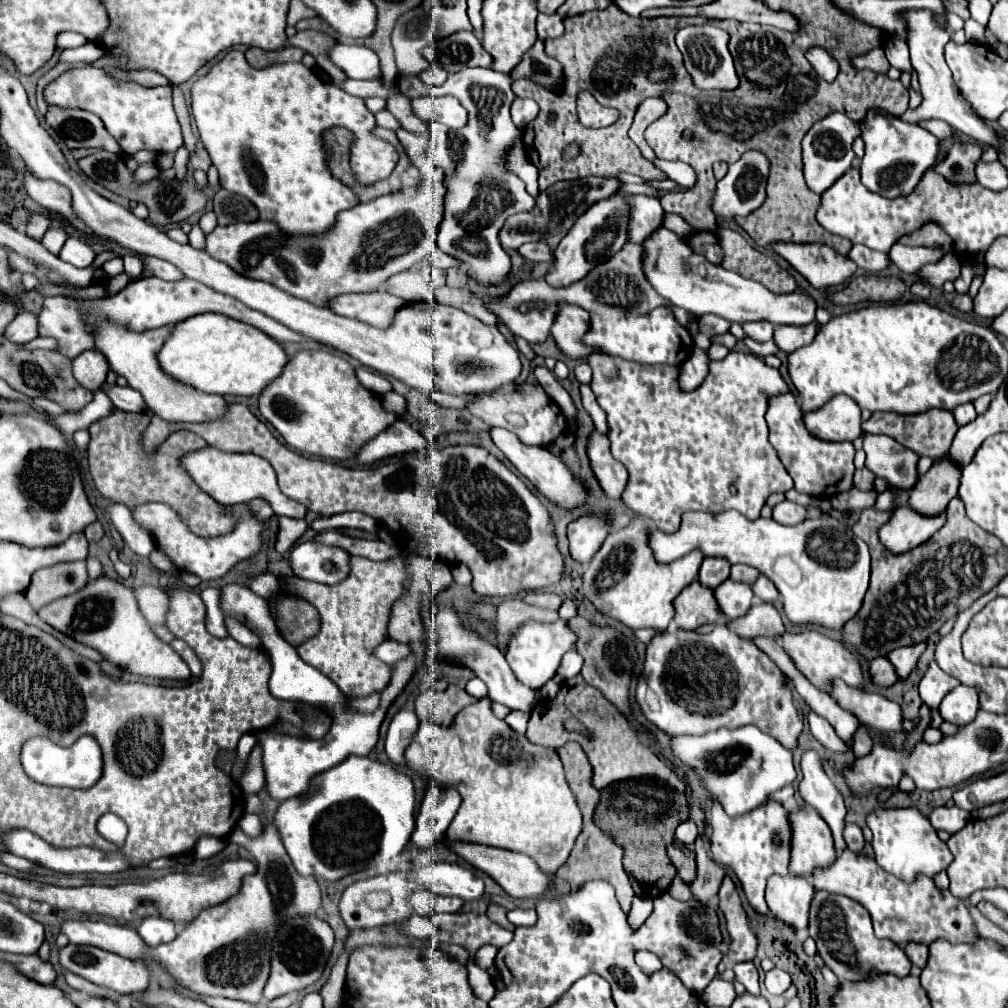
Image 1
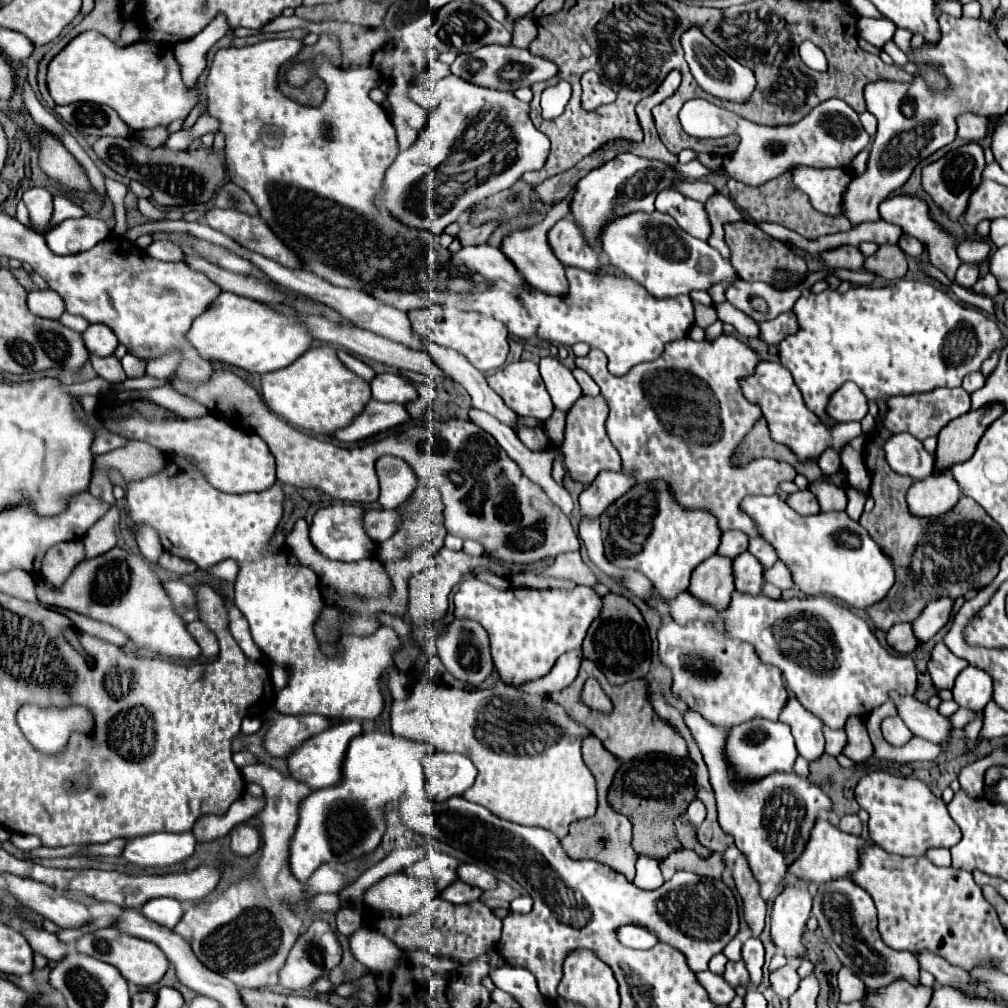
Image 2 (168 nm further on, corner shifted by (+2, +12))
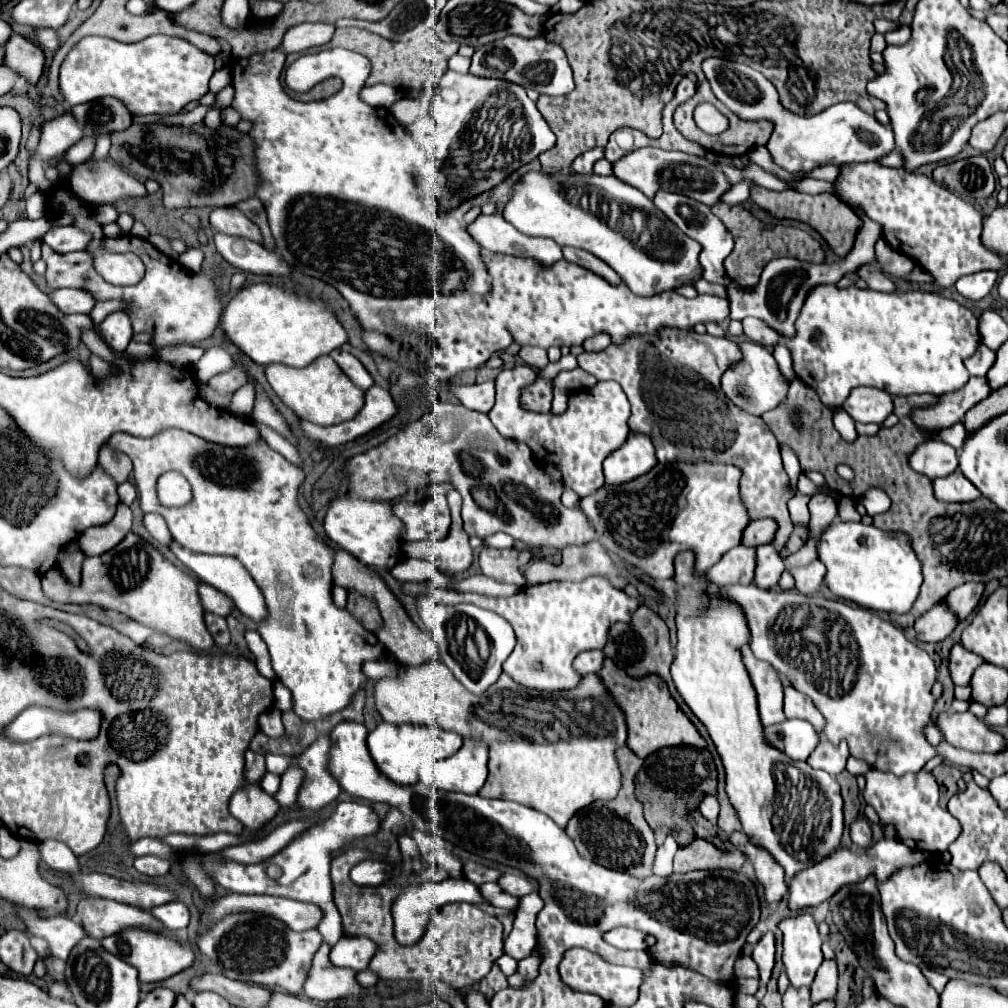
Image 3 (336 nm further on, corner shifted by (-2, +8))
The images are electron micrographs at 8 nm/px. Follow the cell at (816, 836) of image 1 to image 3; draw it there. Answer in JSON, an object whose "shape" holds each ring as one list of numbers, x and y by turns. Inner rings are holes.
{"shape":[[882,838,878,842,874,842,872,846,858,850,858,848,846,848,840,846,836,848,832,854,828,854,828,858,824,858,824,862,818,862,816,866,810,866,808,870,802,870,800,874,796,874,790,882,790,908,798,910,804,906,816,906,824,900,828,900,832,894,836,894,844,884,858,884,868,876,874,876,878,882,882,882,884,878,888,878,892,872,904,868,904,866,912,866,912,864,920,864,924,860,932,858,926,852,916,852,910,850,908,846,904,846,902,842,898,842,896,838]]}

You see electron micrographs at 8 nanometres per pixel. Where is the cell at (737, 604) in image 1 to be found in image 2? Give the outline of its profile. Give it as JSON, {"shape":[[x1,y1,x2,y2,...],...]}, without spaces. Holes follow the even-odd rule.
{"shape":[[750,552,734,558,736,562,736,590,744,590,746,594,760,594,764,584,764,566]]}

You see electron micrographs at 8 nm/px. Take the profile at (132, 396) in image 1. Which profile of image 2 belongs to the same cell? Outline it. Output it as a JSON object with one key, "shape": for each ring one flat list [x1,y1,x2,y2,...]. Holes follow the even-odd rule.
{"shape":[[92,354,90,356,90,362,92,362,96,374,102,376,104,380,108,380,110,384,120,384,120,382,126,380,126,374,122,370,122,364,120,364,120,360,114,354,108,356,108,358,100,358,100,356,94,356]]}

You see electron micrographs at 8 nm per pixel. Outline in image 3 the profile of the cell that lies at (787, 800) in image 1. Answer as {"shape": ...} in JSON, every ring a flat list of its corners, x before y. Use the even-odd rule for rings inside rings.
{"shape":[[820,742,820,746,816,746,816,750,810,754,808,764,816,770,824,770,832,776,838,776,846,766,848,756,850,752,846,742,840,742,838,746,832,746,830,742]]}

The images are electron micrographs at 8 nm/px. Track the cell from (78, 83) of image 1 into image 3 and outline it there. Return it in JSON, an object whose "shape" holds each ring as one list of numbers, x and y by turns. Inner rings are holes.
{"shape":[[86,36,64,58,60,66,60,90,70,106,114,96,124,102,130,114,178,114,186,104,208,92,208,80,214,74,214,56,204,54,190,42,174,36,150,36,136,44,124,44,110,38]]}

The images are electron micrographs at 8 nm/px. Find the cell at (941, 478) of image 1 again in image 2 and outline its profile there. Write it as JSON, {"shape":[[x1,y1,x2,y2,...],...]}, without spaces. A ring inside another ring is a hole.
{"shape":[[986,404,978,410,970,410,960,418,954,418,944,430,938,434,938,448,936,448,936,470,950,468,956,462,968,460,986,428,992,420,1004,414,1004,406,1000,404]]}

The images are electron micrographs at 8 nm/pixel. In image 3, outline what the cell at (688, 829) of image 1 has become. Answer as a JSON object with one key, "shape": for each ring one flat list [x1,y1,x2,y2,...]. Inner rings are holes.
{"shape":[[706,796,706,798,700,802,698,810,700,810,700,814,702,814,706,820,716,822,716,818,718,818,718,810,720,810,716,796]]}

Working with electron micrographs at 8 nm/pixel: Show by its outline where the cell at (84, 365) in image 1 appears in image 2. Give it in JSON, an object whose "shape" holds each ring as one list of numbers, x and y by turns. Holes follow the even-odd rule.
{"shape":[[92,324,84,332,84,342,86,342,88,350,98,356,110,356,110,354,114,354,114,350,118,346,116,334,106,324]]}

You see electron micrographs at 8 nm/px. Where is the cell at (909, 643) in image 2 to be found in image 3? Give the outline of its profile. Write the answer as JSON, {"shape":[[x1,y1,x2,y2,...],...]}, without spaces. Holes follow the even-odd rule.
{"shape":[[942,600,932,610,922,614,920,618,916,618,914,630,916,630,916,638,920,642,940,642,950,636,950,632,956,628,956,624,958,624,956,616,946,608,946,604]]}

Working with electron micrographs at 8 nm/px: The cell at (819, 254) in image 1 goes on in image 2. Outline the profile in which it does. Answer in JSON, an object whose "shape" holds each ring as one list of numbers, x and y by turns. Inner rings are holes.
{"shape":[[840,246,836,250,824,252,822,256,830,264,830,268,846,268,846,270,862,270,866,260,856,246]]}

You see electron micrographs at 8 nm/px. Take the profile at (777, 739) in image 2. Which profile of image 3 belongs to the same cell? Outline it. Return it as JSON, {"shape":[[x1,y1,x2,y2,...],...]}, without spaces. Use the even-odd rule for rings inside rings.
{"shape":[[784,720,764,728,764,736,770,746,784,750,792,760,808,760,814,746,820,742,820,736,806,720]]}

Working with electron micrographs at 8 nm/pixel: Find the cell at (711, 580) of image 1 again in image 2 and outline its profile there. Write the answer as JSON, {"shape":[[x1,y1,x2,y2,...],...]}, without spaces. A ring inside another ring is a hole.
{"shape":[[728,530,722,534,722,544,718,548,720,554,728,554,728,558,736,558,748,550,748,536,740,530]]}

